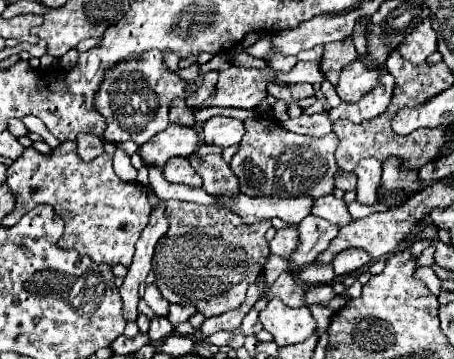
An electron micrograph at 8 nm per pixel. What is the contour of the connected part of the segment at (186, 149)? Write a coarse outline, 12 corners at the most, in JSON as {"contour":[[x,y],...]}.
{"contour":[[169,124],[139,148],[147,166],[199,148],[191,126]]}

